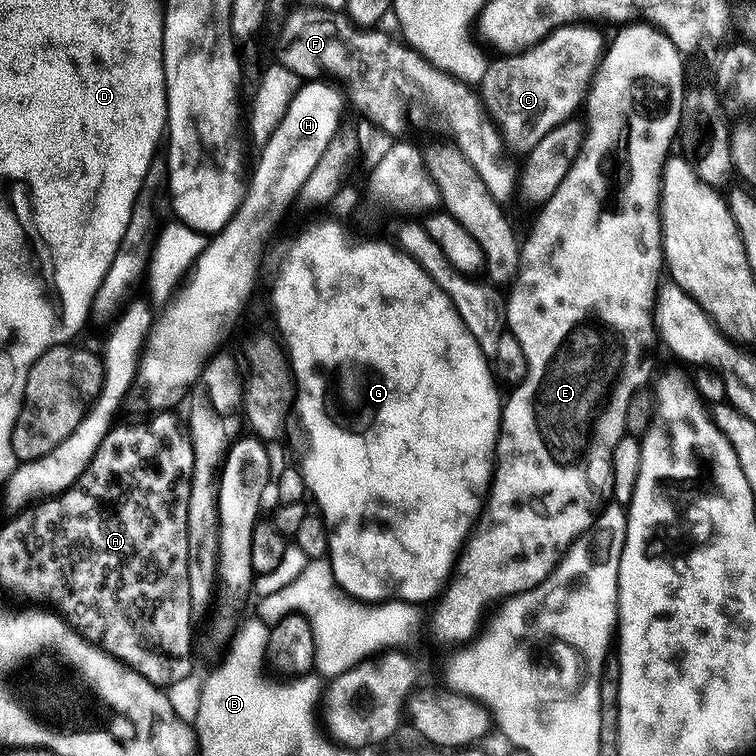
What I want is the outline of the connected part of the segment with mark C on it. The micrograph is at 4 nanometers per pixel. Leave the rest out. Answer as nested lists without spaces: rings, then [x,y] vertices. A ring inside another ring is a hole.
[[[565,24],[532,48],[501,55],[496,58],[500,60],[489,63],[486,74],[478,81],[478,96],[509,149],[527,154],[554,126],[573,119],[572,111],[585,103],[592,75],[606,51],[606,40],[596,28],[599,27]]]

